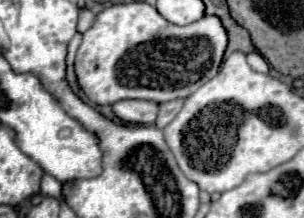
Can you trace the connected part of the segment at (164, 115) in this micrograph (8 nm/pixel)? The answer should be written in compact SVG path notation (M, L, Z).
M176 98L176 100L170 100L170 102L160 104L156 126L158 128L164 128L166 124L170 124L176 118L176 114L182 110L182 106L184 106L184 98Z

